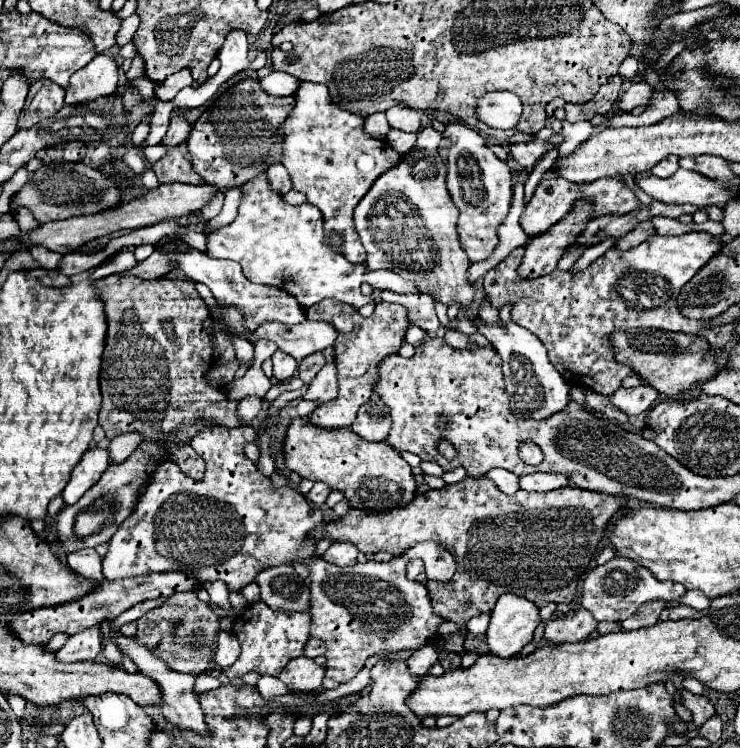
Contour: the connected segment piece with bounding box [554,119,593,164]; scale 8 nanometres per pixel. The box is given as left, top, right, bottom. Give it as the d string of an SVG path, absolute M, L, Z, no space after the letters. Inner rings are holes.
M563 119L562 121L562 132L563 132L563 142L559 146L559 156L554 161L554 164L571 154L578 145L587 140L593 130L593 126L590 121L581 121L577 123L570 123Z

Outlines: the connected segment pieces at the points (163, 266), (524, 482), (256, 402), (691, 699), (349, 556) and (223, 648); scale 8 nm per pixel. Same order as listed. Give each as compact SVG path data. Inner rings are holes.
M153 252L147 260L137 262L133 268L121 272L121 274L133 274L139 278L159 278L167 274L167 256L163 256L163 252Z
M535 472L535 474L525 474L525 476L521 476L521 488L523 488L523 490L547 492L547 490L563 488L563 486L571 486L571 480L567 480L563 474Z
M245 396L245 398L237 400L235 414L237 414L239 422L245 426L245 424L251 424L257 418L257 414L261 412L261 408L263 408L263 400L261 398L257 398L257 396Z
M689 690L681 692L681 704L691 712L695 726L703 724L715 712L715 708L713 708L713 704L709 702L707 696L697 696L697 694L691 694Z
M333 542L329 550L323 554L323 558L337 566L355 566L357 564L357 546L351 542Z
M221 632L219 634L219 646L215 652L215 662L221 668L227 668L237 660L239 654L241 654L241 646L239 646L239 640L235 638L235 634L233 632Z

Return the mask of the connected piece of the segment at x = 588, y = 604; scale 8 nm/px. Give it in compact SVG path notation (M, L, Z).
M613 558L595 570L589 572L589 576L583 582L583 594L581 594L581 604L585 610L593 614L595 620L605 620L605 622L623 622L631 614L637 612L637 608L649 600L663 600L663 602L675 602L679 600L687 590L683 584L675 582L661 582L655 580L655 576L643 568L639 562L629 560L629 558Z

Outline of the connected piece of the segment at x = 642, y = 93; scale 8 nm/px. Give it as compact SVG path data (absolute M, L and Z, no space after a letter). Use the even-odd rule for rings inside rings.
M647 80L631 82L631 86L623 92L619 100L619 108L625 112L631 112L635 106L647 106L651 102L651 84Z

